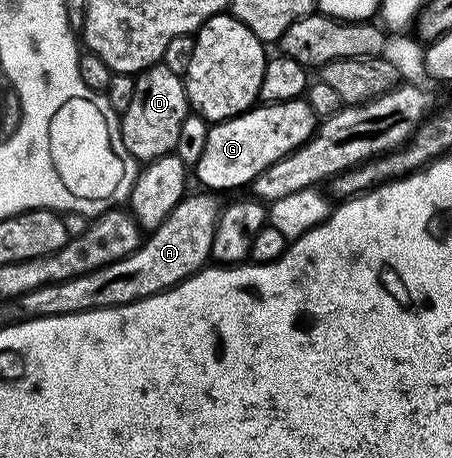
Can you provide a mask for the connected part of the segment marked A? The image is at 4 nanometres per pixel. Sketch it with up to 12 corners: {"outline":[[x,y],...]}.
{"outline":[[187,194],[128,257],[40,285],[19,316],[123,307],[207,266],[220,203]]}

